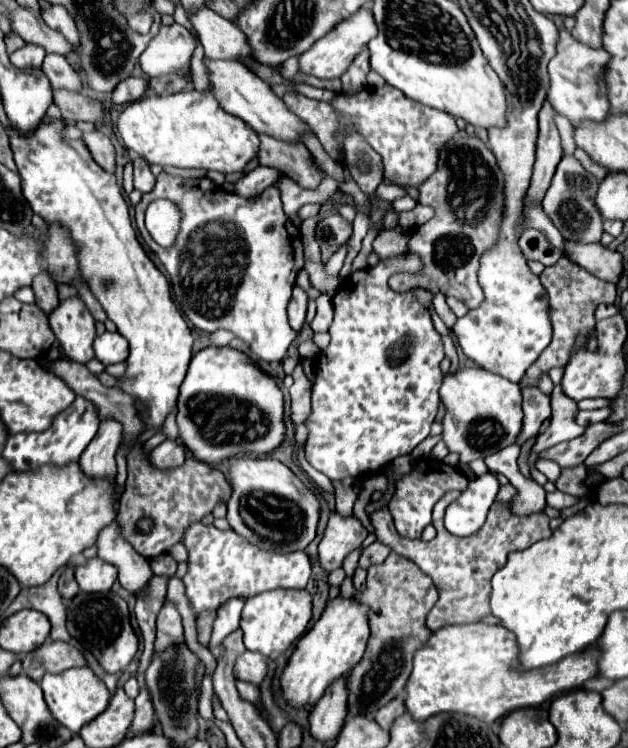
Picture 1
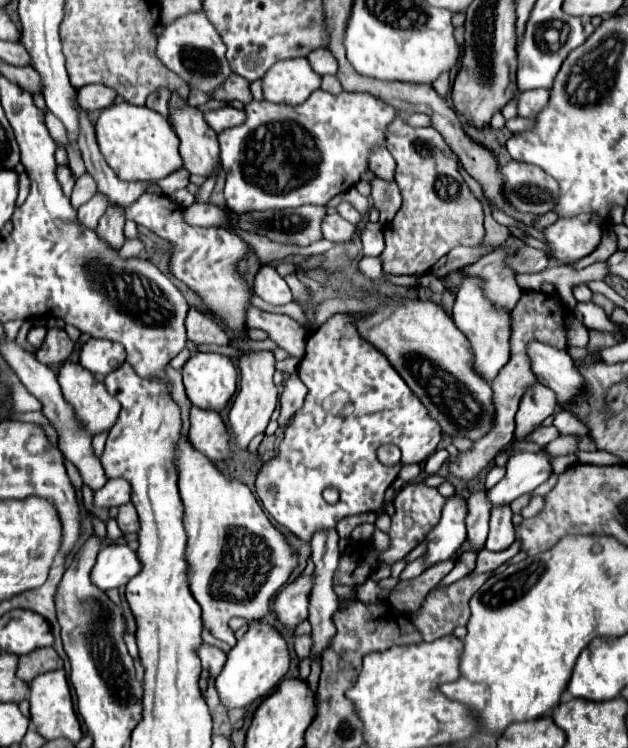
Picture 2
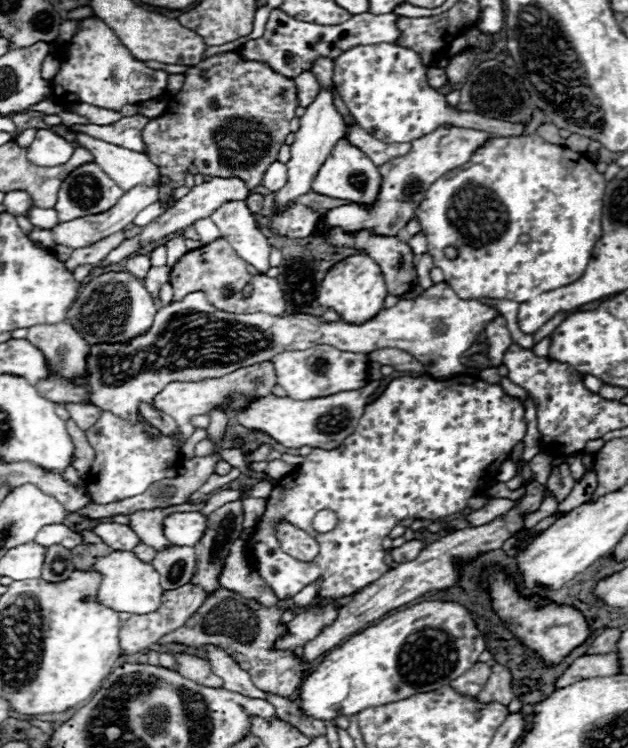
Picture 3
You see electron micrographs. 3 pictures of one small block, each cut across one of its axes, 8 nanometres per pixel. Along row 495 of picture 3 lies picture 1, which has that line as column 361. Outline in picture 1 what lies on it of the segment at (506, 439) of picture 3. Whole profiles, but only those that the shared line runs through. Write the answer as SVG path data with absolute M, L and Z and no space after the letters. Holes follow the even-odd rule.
M410 254L380 260L376 266L344 278L332 298L332 340L314 360L316 380L312 384L312 412L304 422L308 428L306 460L332 482L362 476L366 470L368 474L380 472L396 456L410 454L412 448L416 448L430 434L430 426L440 406L438 388L444 376L440 370L444 348L440 334L434 330L430 320L430 312L412 296L412 292L398 294L388 286L388 278L392 274L402 270L418 272L420 268L420 260Z

